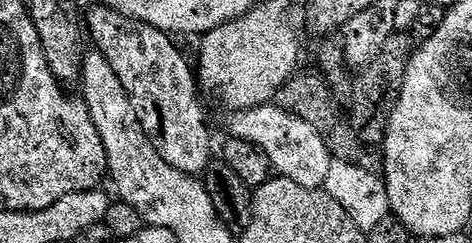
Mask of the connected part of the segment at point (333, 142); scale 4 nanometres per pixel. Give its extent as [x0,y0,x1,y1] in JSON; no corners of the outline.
[276,72,384,174]

